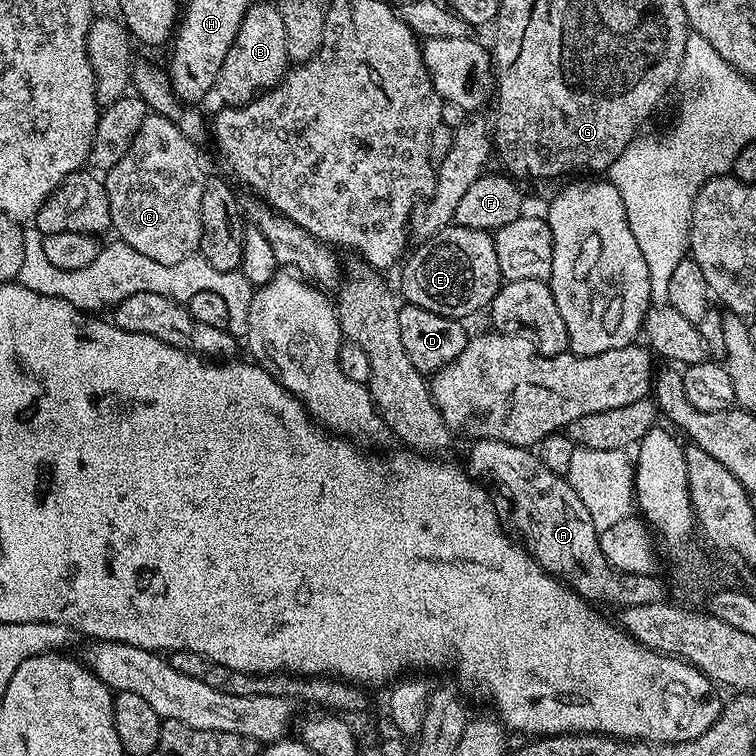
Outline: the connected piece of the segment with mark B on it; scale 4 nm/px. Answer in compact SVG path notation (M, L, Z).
M257 2L246 10L238 38L222 62L215 91L220 92L223 103L228 106L248 104L261 92L267 92L279 84L284 73L288 71L290 61L286 50L286 26L282 26L282 14L275 3Z

